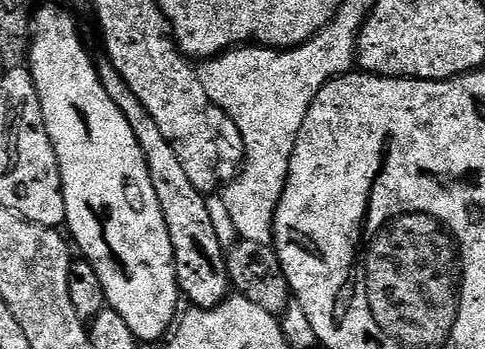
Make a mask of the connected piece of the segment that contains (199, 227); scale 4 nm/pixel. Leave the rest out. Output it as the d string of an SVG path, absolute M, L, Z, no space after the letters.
M119 73L103 75L104 87L110 92L114 104L126 116L126 120L144 150L148 167L156 180L156 188L160 192L160 202L164 205L164 215L168 231L172 237L172 247L176 253L176 274L180 277L180 288L185 299L192 301L193 307L201 310L213 310L229 301L228 289L233 289L230 258L226 253L225 243L220 241L220 234L214 228L214 220L208 211L205 195L190 182L186 176L186 168L182 168L182 160L178 160L178 152L174 152L171 144L164 139L164 134L153 120L138 96L127 85Z

